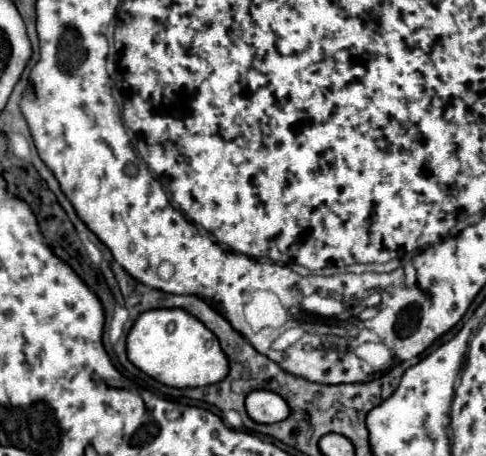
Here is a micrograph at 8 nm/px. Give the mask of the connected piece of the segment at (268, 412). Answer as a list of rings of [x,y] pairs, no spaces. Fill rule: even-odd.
[[[251,391],[245,399],[245,407],[255,423],[277,423],[289,417],[289,405],[273,391]]]

